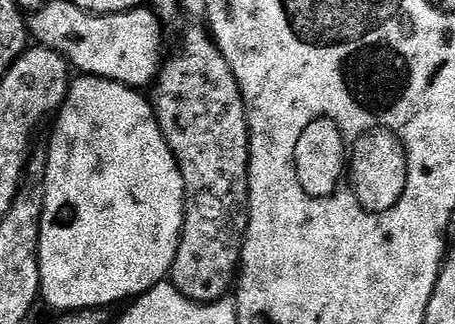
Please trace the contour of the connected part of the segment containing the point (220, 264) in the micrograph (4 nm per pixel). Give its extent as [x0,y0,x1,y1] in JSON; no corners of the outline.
[152,26,250,303]

